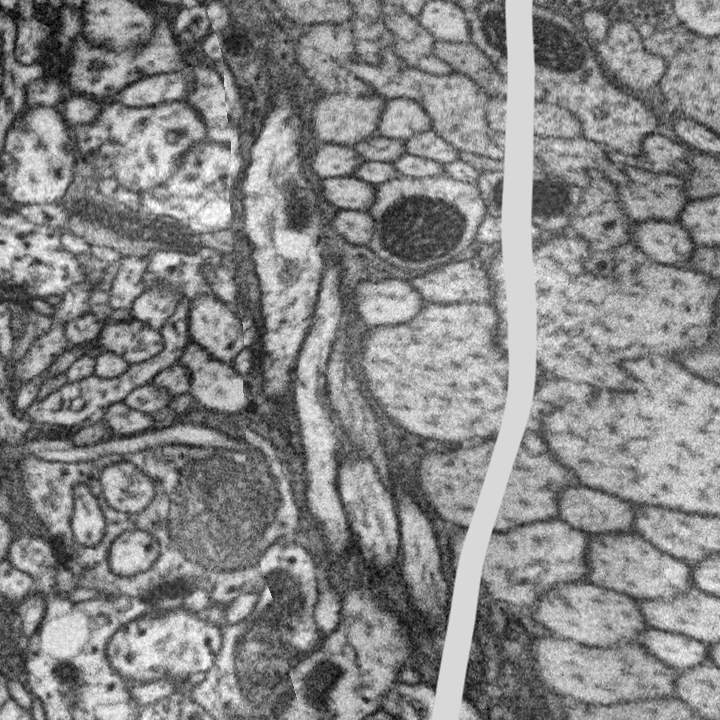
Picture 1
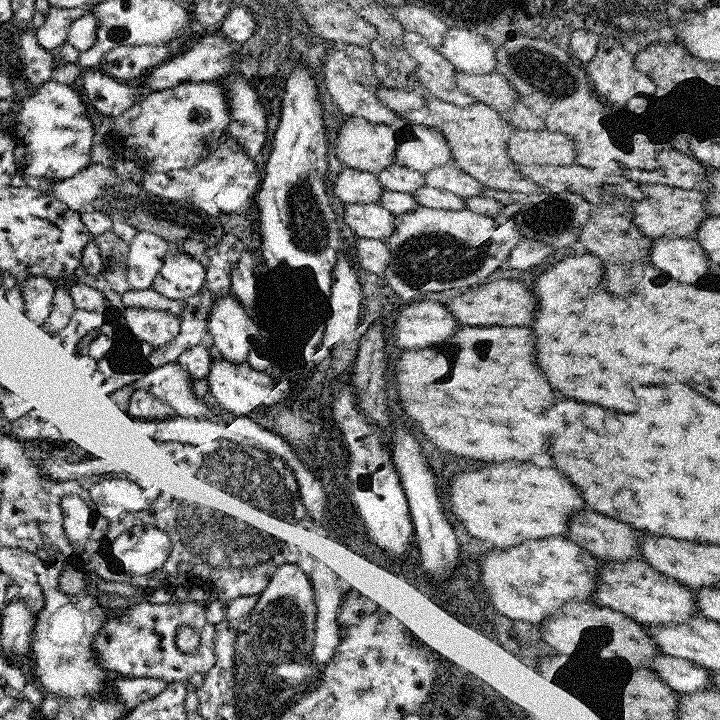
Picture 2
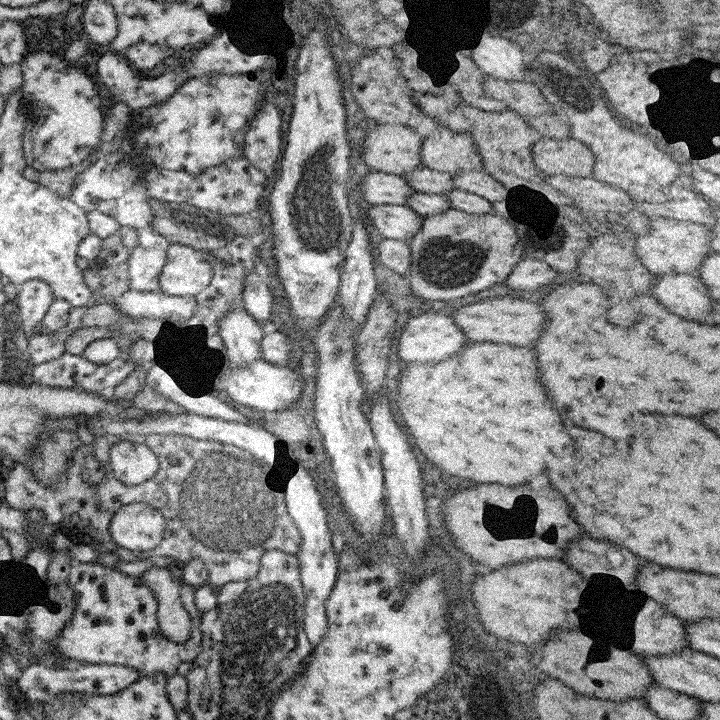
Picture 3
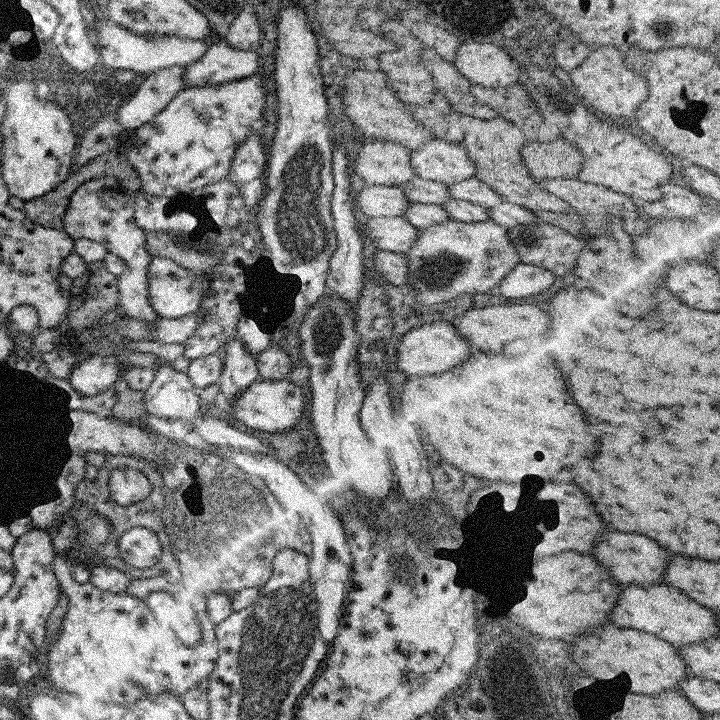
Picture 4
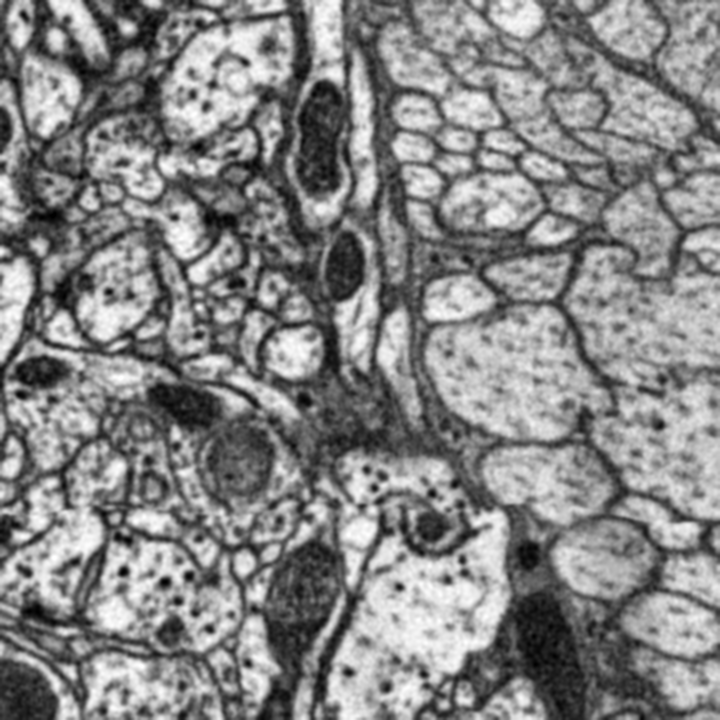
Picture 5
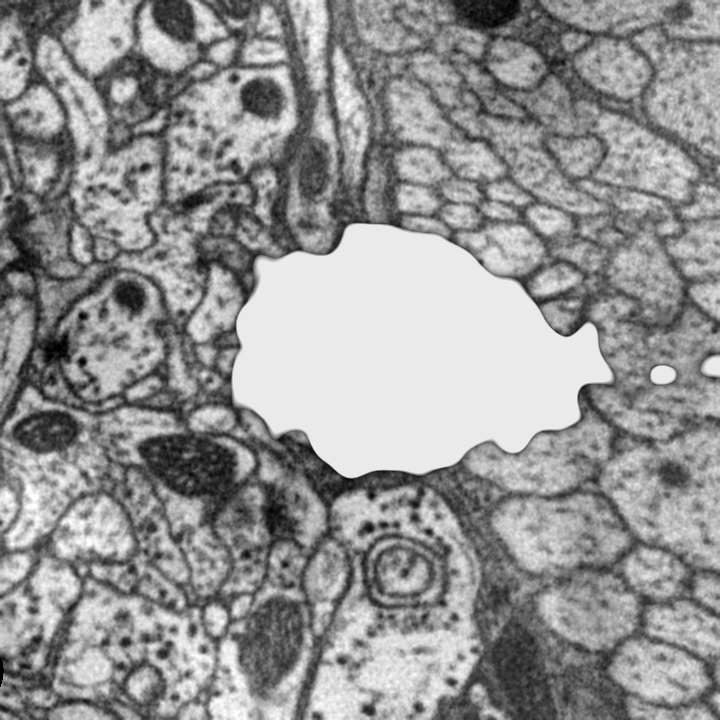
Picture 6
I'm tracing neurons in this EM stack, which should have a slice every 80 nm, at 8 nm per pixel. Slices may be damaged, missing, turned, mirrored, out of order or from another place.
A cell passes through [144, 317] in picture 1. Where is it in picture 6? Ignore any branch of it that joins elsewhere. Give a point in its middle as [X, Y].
[178, 266]

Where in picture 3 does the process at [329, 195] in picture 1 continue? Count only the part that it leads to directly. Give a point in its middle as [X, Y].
[395, 222]

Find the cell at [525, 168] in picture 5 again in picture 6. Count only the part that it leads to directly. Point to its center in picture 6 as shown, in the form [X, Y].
[552, 223]

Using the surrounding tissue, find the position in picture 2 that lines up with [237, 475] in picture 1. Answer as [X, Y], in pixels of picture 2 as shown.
[253, 465]

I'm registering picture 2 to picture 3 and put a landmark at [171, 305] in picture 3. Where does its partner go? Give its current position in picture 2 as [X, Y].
[171, 306]

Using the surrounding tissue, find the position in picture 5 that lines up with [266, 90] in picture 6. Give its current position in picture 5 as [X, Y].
[278, 38]

